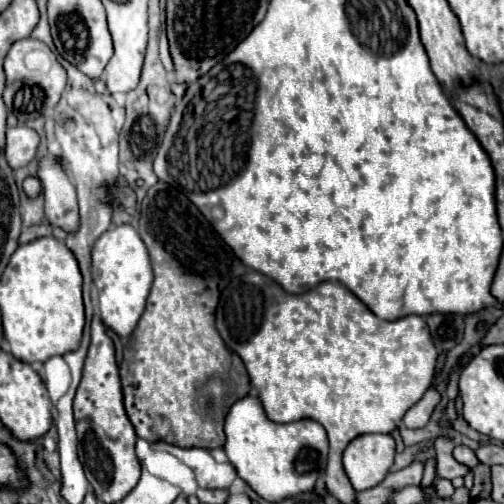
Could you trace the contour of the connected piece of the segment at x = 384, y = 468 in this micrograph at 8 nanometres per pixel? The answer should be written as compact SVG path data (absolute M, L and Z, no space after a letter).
M362 434L354 438L344 454L342 464L356 492L378 486L394 464L396 442L390 434Z

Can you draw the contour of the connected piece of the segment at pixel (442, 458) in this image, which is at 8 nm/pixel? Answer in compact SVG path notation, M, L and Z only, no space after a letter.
M442 448L438 450L438 456L436 456L436 478L456 478L456 476L466 476L470 472L468 466L456 462L450 454L450 450Z

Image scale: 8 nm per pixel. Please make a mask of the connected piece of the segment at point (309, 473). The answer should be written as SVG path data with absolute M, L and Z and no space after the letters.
M256 396L238 400L226 416L226 456L238 476L268 502L294 498L314 488L318 476L326 468L328 438L326 430L316 420L298 420L292 424L276 424L266 418Z

